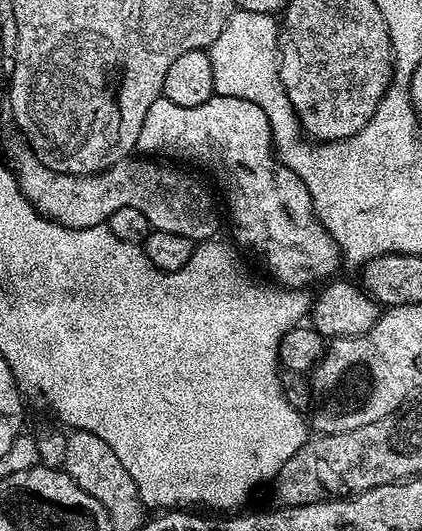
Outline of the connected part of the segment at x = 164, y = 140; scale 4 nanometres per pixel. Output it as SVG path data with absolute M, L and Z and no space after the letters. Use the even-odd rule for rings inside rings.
M214 94L208 101L204 101L204 105L192 105L189 107L188 105L175 105L174 102L160 97L156 101L152 101L152 109L148 109L148 117L144 117L144 125L140 125L140 137L138 138L137 150L150 157L166 157L162 155L171 155L174 159L187 159L188 162L195 163L196 166L203 167L206 171L211 171L214 174L215 181L222 186L222 195L226 198L226 207L230 210L231 221L234 222L235 237L248 250L255 251L266 262L266 267L270 270L271 275L269 278L277 286L289 287L291 289L306 289L309 288L309 283L319 282L318 284L321 284L323 281L333 280L337 276L334 274L337 273L338 266L344 263L344 256L338 243L327 233L326 226L314 214L314 203L310 199L310 194L304 185L304 181L300 181L300 177L296 177L296 173L292 173L292 169L288 169L288 165L283 163L274 154L274 138L270 136L268 117L264 117L264 109L260 109L260 105L256 105L252 101L241 99L240 97Z

